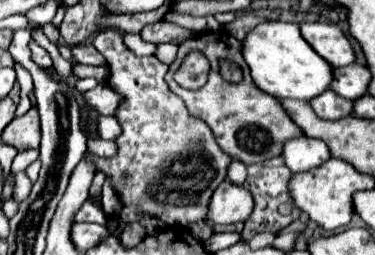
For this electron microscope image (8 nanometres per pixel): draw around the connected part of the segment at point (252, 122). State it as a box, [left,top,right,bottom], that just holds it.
[166,33,304,165]

